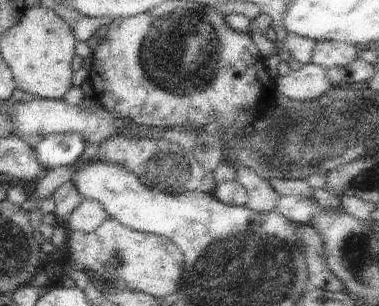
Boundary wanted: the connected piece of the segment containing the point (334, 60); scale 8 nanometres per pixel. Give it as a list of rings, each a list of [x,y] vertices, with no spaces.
[[[333,40],[316,41],[312,63],[325,69],[345,67],[358,59],[359,52],[361,49],[352,44]]]

